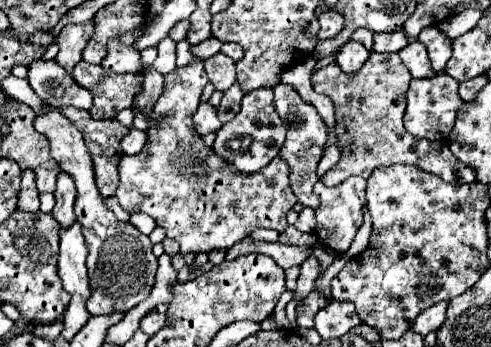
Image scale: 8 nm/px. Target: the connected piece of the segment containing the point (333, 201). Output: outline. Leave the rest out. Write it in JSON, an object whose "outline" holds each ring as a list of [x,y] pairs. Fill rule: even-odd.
{"outline":[[[349,178],[345,182],[341,182],[337,188],[327,188],[325,184],[317,182],[315,184],[315,194],[321,200],[321,206],[315,210],[315,234],[317,238],[333,252],[347,252],[361,222],[363,222],[363,204],[365,204],[365,186],[367,180],[365,178]]]}

